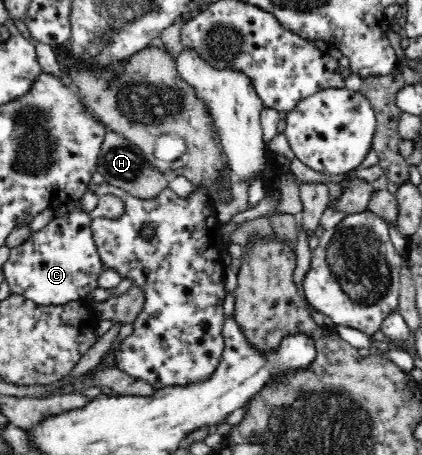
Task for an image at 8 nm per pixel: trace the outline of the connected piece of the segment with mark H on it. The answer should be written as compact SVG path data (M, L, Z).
M108 129L104 135L96 171L103 175L104 183L124 189L127 193L141 199L155 197L162 189L168 187L168 173L159 171L151 165L134 143L111 129Z

